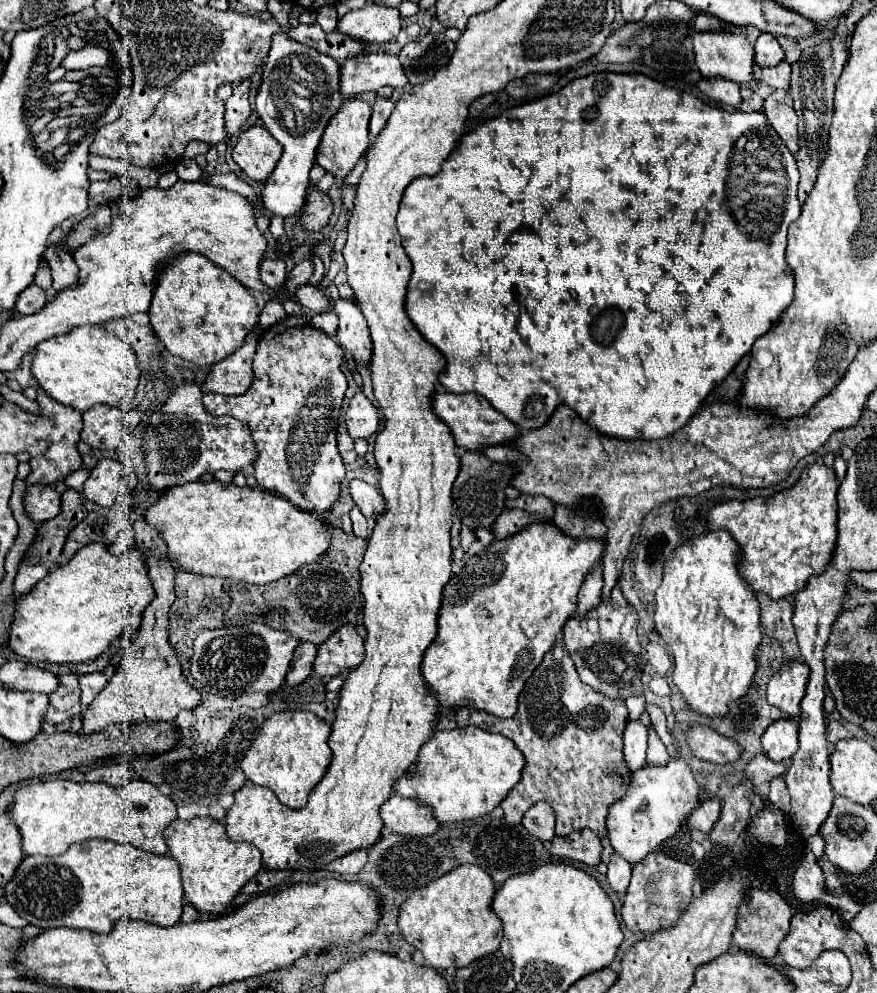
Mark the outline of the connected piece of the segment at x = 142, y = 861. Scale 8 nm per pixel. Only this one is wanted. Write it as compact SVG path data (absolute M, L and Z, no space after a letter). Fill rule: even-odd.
M108 839L74 843L60 857L40 857L40 855L26 857L18 867L14 879L4 887L4 895L16 907L18 915L30 921L32 925L38 925L42 929L78 927L98 933L110 933L114 923L120 921L122 917L168 927L180 921L182 905L184 905L184 889L182 889L182 879L176 859L168 855L152 855L128 843L118 843Z

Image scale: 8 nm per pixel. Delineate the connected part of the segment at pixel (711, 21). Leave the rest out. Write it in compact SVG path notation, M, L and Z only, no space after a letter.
M698 13L696 19L692 21L692 31L708 31L708 29L722 29L724 23L712 15L706 15L706 13Z

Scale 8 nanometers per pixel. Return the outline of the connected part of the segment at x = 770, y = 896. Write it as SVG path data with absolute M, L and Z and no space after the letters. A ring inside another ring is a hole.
M750 889L748 891L748 901L740 905L738 925L736 925L732 943L736 947L744 949L746 953L754 953L758 957L772 959L778 953L780 941L786 937L786 933L790 929L790 919L792 919L792 909L780 897L780 893L776 893L776 891L762 891L762 889ZM746 919L750 919L750 921L746 921Z

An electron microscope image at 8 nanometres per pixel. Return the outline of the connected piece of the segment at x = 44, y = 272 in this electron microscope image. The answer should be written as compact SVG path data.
M44 261L40 263L40 269L36 273L36 281L34 281L38 287L42 289L48 289L52 285L52 279L50 279L50 267L44 267Z

